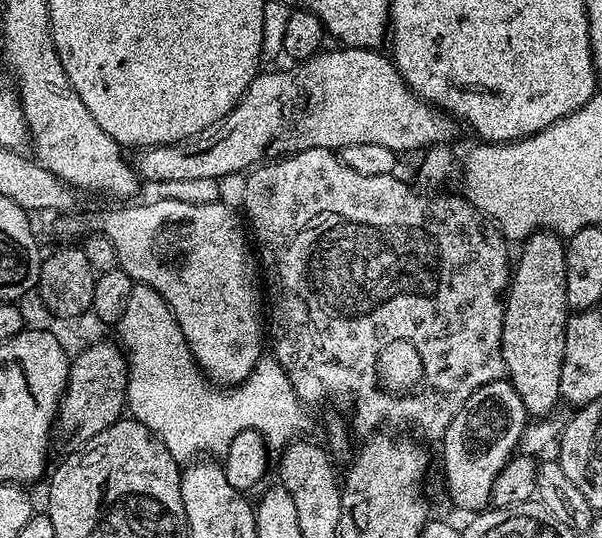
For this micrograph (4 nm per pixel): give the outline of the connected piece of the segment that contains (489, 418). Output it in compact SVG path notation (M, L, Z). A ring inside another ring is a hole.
M508 380L483 384L483 388L471 392L471 396L463 404L463 408L459 408L459 412L445 430L444 438L439 442L441 462L445 465L445 486L449 489L450 500L459 509L480 512L490 505L495 480L520 447L526 421L523 400L519 400L519 392L515 392L515 388Z

